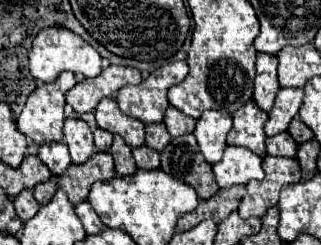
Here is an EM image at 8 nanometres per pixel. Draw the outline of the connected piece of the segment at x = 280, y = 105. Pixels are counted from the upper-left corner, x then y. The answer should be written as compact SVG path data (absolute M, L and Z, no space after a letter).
M282 87L276 95L276 103L272 111L268 113L268 121L264 125L264 131L268 135L276 135L288 129L290 121L298 115L298 109L302 105L302 89L298 87Z

